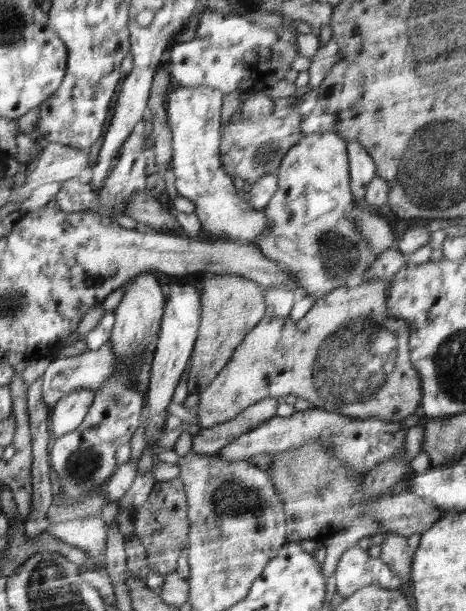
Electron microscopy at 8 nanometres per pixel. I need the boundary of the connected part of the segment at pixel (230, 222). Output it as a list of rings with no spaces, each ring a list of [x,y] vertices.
[[[172,84],[166,100],[167,122],[172,136],[172,171],[178,195],[187,197],[195,203],[195,213],[202,223],[202,230],[210,231],[213,235],[226,236],[233,241],[239,237],[253,243],[256,238],[264,236],[267,229],[264,211],[252,209],[250,203],[238,195],[233,178],[226,173],[220,161],[220,139],[225,121],[221,116],[224,95],[209,86],[184,87]]]

